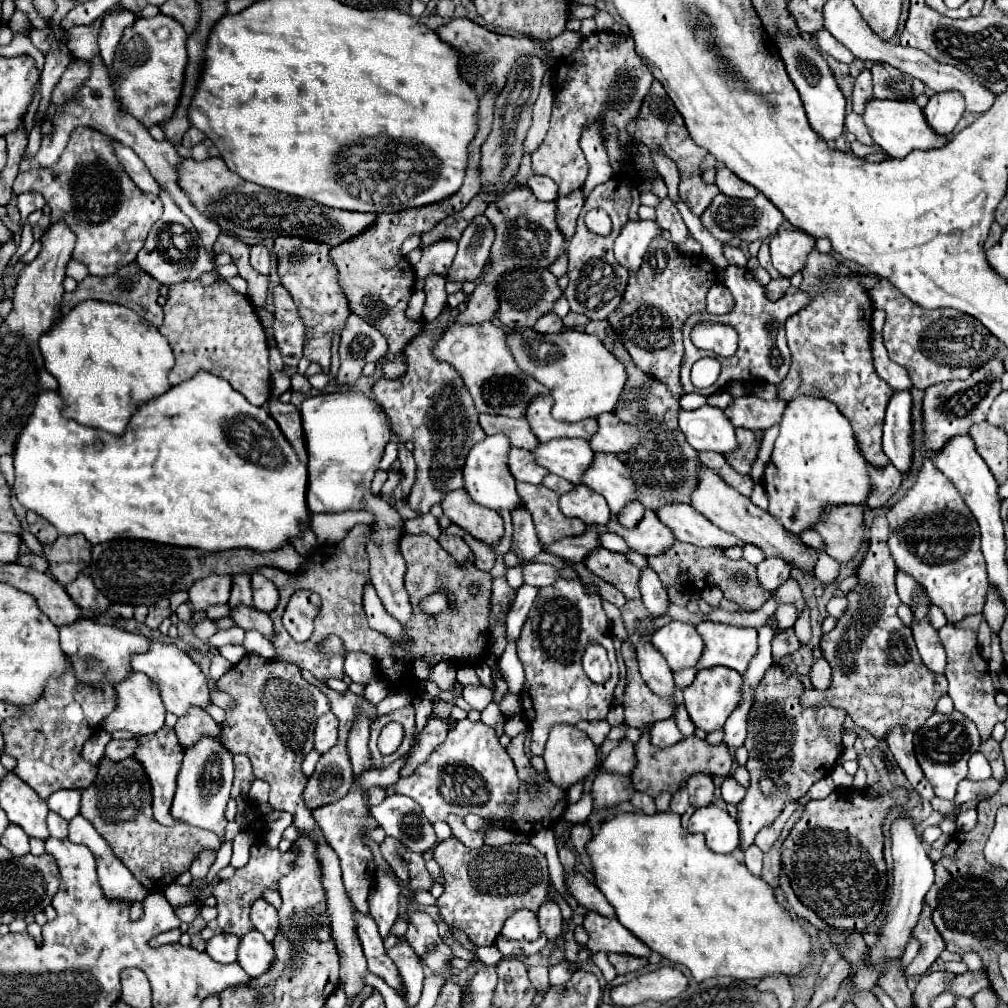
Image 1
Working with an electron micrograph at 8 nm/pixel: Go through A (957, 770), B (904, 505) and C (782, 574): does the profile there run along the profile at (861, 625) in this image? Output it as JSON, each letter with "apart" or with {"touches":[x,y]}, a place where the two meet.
{"A":{"touches":[924,724]},"B":{"touches":[887,541]},"C":"apart"}

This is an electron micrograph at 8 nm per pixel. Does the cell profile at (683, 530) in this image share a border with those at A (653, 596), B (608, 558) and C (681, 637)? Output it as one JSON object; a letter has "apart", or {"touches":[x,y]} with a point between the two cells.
{"A":"apart","B":"apart","C":"apart"}

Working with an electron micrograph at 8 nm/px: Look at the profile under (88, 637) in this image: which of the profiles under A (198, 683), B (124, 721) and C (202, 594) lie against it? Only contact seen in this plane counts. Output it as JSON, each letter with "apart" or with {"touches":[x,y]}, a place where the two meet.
{"A":{"touches":[138,654]},"B":{"touches":[125,679]},"C":"apart"}

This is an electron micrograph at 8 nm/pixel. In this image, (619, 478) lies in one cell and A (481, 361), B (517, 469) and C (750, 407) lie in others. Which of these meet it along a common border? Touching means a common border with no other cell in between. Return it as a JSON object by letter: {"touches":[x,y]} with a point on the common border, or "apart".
{"A":"apart","B":"apart","C":"apart"}

